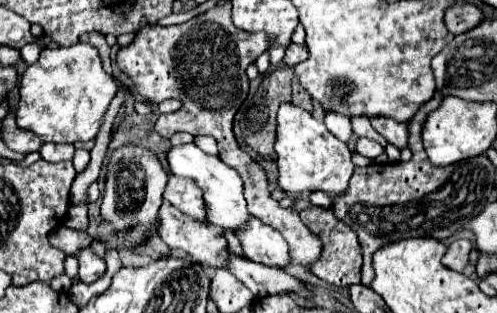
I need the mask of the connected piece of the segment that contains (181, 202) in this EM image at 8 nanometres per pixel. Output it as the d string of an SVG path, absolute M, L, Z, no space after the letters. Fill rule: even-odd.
M171 175L163 197L165 197L173 207L177 207L183 215L189 215L191 219L203 221L203 223L209 225L209 221L207 221L207 217L205 217L207 205L205 205L205 201L203 201L201 189L199 189L191 179L177 179L175 175Z

